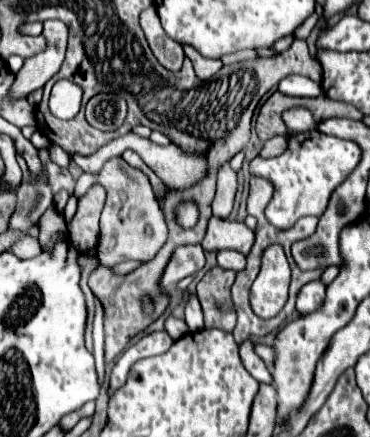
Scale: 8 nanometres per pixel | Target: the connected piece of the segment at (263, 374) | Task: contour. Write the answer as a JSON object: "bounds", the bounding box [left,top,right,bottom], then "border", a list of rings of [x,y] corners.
{"bounds":[238,340,272,384],"border":[[[246,340],[246,342],[242,342],[242,344],[240,344],[238,354],[240,354],[240,360],[242,360],[244,368],[246,368],[246,370],[248,370],[248,372],[258,380],[258,382],[272,384],[272,380],[270,380],[270,370],[268,370],[268,368],[266,368],[266,364],[256,356],[254,346],[252,346],[252,342],[250,342],[250,340]]]}

